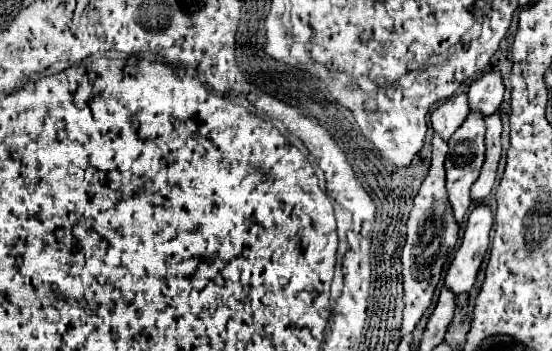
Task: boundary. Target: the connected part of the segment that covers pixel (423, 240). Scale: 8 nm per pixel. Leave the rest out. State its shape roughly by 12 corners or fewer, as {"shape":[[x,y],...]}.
{"shape":[[434,134],[430,172],[402,248],[404,322],[432,304],[460,224],[446,192],[448,144]]}

